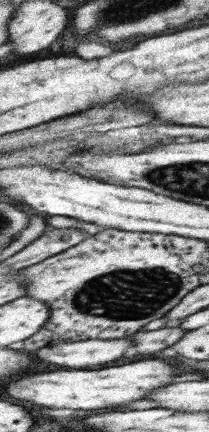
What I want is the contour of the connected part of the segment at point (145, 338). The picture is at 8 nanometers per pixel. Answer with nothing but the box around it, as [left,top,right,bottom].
[132,326,187,357]

